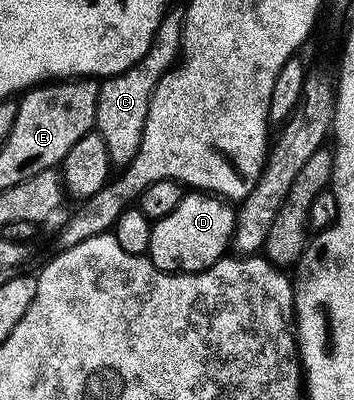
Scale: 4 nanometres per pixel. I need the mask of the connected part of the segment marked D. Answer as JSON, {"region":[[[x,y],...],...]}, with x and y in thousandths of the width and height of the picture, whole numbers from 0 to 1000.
{"region":[[[579,480],[528,483],[486,540],[435,558],[418,643],[466,685],[571,685],[653,633],[669,568],[672,538],[647,503]]]}

